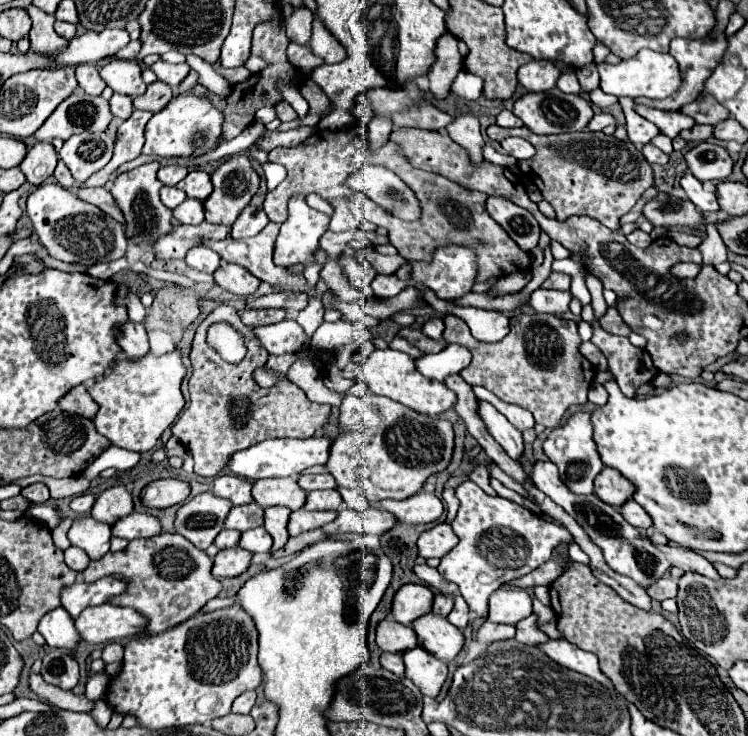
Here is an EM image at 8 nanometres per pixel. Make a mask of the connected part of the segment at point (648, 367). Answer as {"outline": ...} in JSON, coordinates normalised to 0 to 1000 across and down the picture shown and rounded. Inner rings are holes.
{"outline":[[[799,435],[794,438],[794,457],[789,465],[797,467],[810,484],[813,500],[824,511],[834,538],[850,538],[850,530],[858,522],[872,519],[880,511],[880,503],[872,495],[872,484],[864,476],[845,470],[840,459],[807,451],[799,443]]]}

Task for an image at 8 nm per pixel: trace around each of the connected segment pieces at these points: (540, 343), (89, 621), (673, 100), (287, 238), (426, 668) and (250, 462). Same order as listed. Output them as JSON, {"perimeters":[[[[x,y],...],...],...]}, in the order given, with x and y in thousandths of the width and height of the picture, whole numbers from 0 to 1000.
{"perimeters":[[[[695,427],[684,432],[682,454],[660,467],[636,462],[618,432],[596,429],[594,462],[623,470],[631,478],[631,495],[615,511],[628,522],[647,524],[671,546],[690,549],[714,563],[717,576],[743,582],[762,552],[781,552],[783,535],[794,519],[797,500],[773,476],[778,462],[769,436],[754,435],[738,427]]],[[[134,821],[107,832],[99,851],[107,867],[118,875],[144,875],[163,867],[176,867],[193,853],[195,842],[179,829],[166,823]]],[[[965,46],[960,54],[949,57],[947,52],[939,52],[939,54],[914,54],[914,52],[901,52],[896,57],[896,73],[904,79],[909,96],[912,98],[912,107],[914,109],[914,117],[906,128],[898,128],[888,136],[872,136],[872,133],[848,133],[848,141],[858,141],[858,144],[872,144],[872,147],[882,147],[882,149],[909,149],[914,141],[925,139],[928,130],[936,128],[939,122],[939,111],[949,103],[952,92],[957,90],[960,79],[968,73],[971,68],[971,49]]],[[[406,266],[390,269],[385,274],[385,299],[377,304],[366,334],[366,356],[372,361],[382,361],[382,356],[412,356],[425,337],[428,321],[439,313],[439,302],[441,296],[417,285]]],[[[556,878],[537,889],[543,902],[543,921],[548,921],[567,946],[583,946],[599,918],[596,902]]],[[[417,592],[417,595],[358,595],[353,601],[340,603],[337,609],[313,614],[305,628],[302,628],[302,639],[316,644],[316,647],[326,647],[332,652],[350,652],[350,649],[374,649],[374,647],[396,647],[401,641],[406,641],[414,633],[422,630],[436,630],[439,620],[441,620],[441,606],[444,606],[447,595],[444,592]]]]}

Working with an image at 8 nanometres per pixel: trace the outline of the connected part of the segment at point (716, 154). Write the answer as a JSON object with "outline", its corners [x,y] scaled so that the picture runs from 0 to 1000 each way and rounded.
{"outline":[[[949,193],[930,196],[917,207],[917,223],[936,247],[968,245],[979,234],[979,215],[971,201]]]}

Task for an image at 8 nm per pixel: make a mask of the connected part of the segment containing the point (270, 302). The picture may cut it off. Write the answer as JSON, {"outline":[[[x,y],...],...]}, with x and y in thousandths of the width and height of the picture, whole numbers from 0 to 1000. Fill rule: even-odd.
{"outline":[[[364,397],[332,410],[329,418],[334,421],[353,421],[353,418],[380,418],[380,421],[404,421],[412,413],[409,397]]]}

